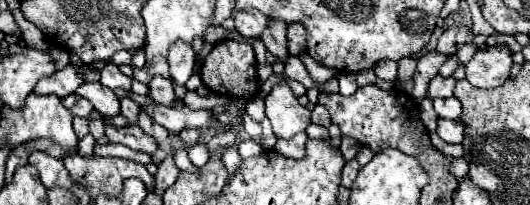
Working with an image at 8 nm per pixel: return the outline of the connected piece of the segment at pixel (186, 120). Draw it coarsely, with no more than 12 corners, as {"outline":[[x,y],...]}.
{"outline":[[144,106],[170,132],[210,128],[212,110]]}

